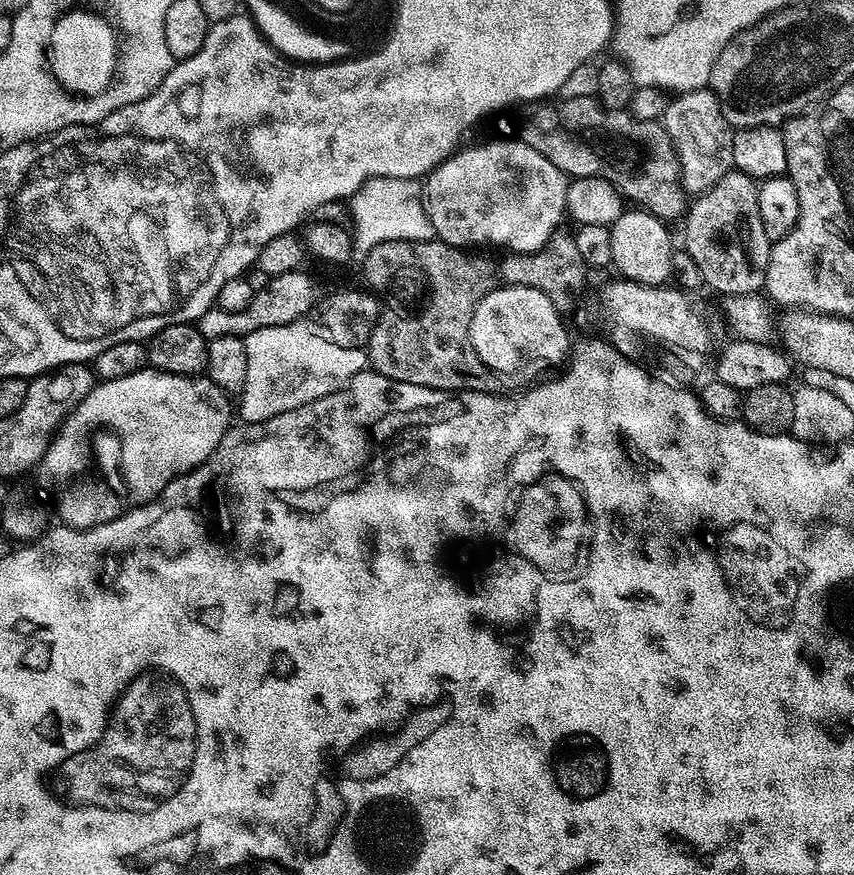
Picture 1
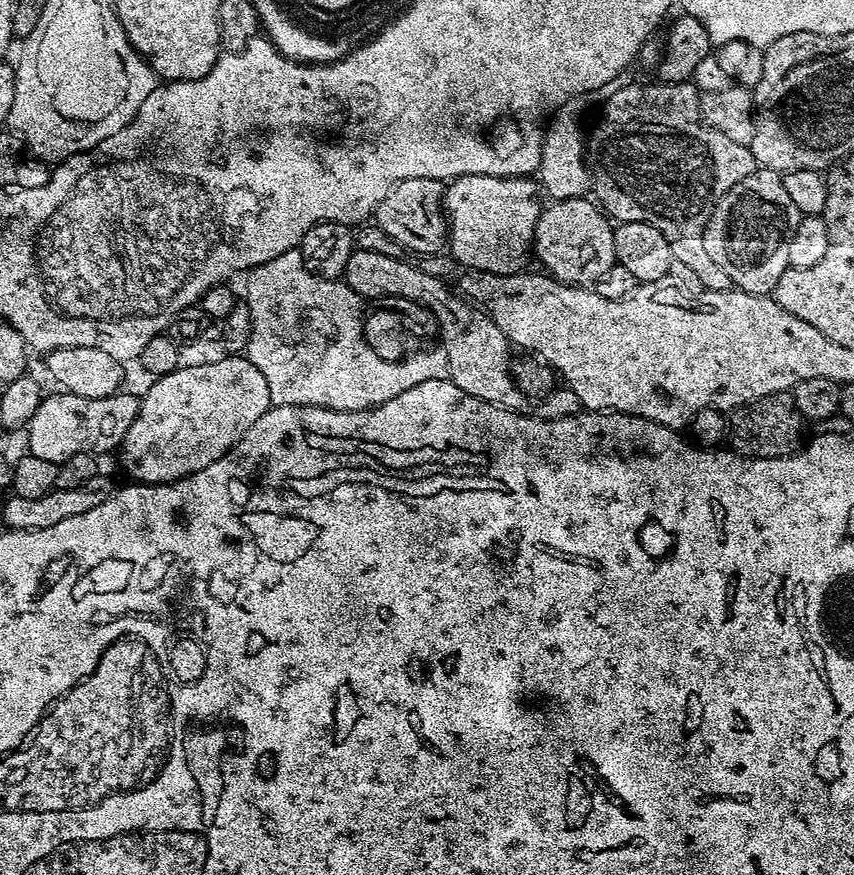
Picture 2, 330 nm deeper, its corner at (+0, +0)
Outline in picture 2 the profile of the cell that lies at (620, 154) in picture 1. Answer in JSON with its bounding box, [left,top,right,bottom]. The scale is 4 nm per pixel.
[586,82,758,292]

